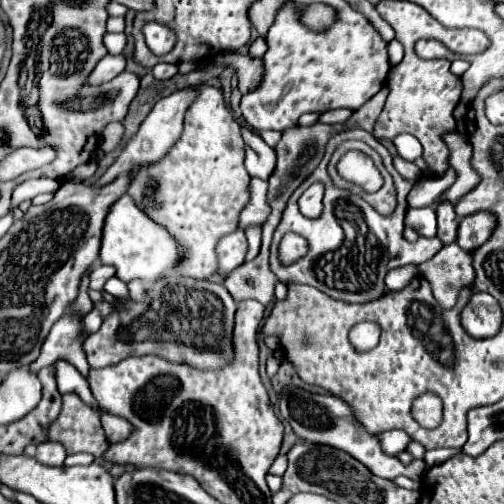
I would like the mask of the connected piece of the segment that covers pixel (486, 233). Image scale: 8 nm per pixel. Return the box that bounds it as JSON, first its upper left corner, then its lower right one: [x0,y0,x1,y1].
[457,210,497,252]

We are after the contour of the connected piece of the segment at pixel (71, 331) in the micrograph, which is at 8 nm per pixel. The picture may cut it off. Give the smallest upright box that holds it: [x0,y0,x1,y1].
[29,316,89,378]

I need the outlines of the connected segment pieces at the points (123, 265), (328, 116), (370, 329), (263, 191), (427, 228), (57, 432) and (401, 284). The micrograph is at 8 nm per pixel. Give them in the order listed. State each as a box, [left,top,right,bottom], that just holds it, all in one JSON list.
[[99,194,177,282],[319,110,353,124],[349,322,381,352],[241,178,271,230],[405,208,437,236],[49,394,107,458],[385,270,415,292]]

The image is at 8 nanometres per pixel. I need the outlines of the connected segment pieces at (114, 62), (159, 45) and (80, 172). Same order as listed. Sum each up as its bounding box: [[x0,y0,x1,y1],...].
[[87,54,125,86],[143,20,177,54],[65,161,97,182]]

